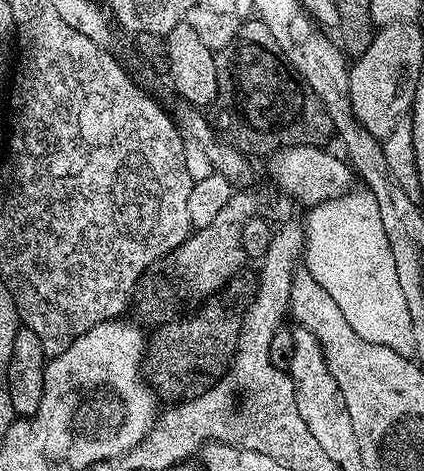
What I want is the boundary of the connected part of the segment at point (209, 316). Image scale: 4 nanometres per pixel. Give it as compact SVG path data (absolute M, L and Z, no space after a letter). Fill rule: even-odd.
M245 271L238 273L229 280L219 295L204 298L202 305L205 306L194 317L182 316L176 321L170 321L168 325L158 325L152 330L145 346L147 380L162 398L184 398L192 385L197 391L209 389L229 370L229 362L237 354L237 344L241 342L245 311L257 290L256 276L248 277L247 274ZM192 341L193 357L187 350L181 349Z

